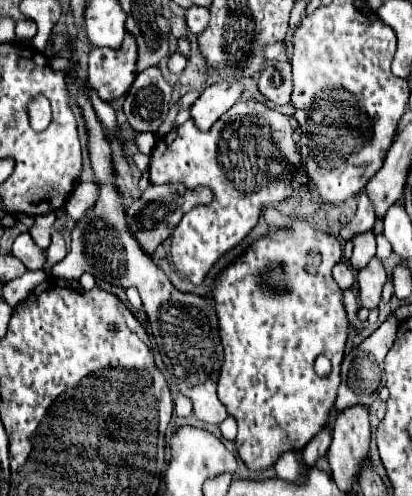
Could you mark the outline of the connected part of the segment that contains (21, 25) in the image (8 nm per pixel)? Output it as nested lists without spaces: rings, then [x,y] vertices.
[[[30,19],[16,23],[16,37],[18,39],[32,39],[36,35],[36,23]]]

